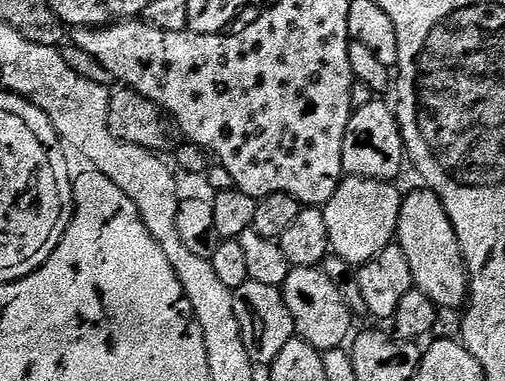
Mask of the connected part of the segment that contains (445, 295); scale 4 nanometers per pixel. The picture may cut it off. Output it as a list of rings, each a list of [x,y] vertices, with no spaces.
[[[419,187],[413,193],[405,192],[400,202],[400,218],[396,228],[396,241],[402,255],[406,255],[406,263],[410,263],[410,275],[415,288],[436,304],[437,310],[463,310],[469,304],[468,268],[462,255],[462,247],[458,243],[458,235],[450,223],[450,215],[446,215],[446,207],[442,207],[440,196],[427,187]]]

